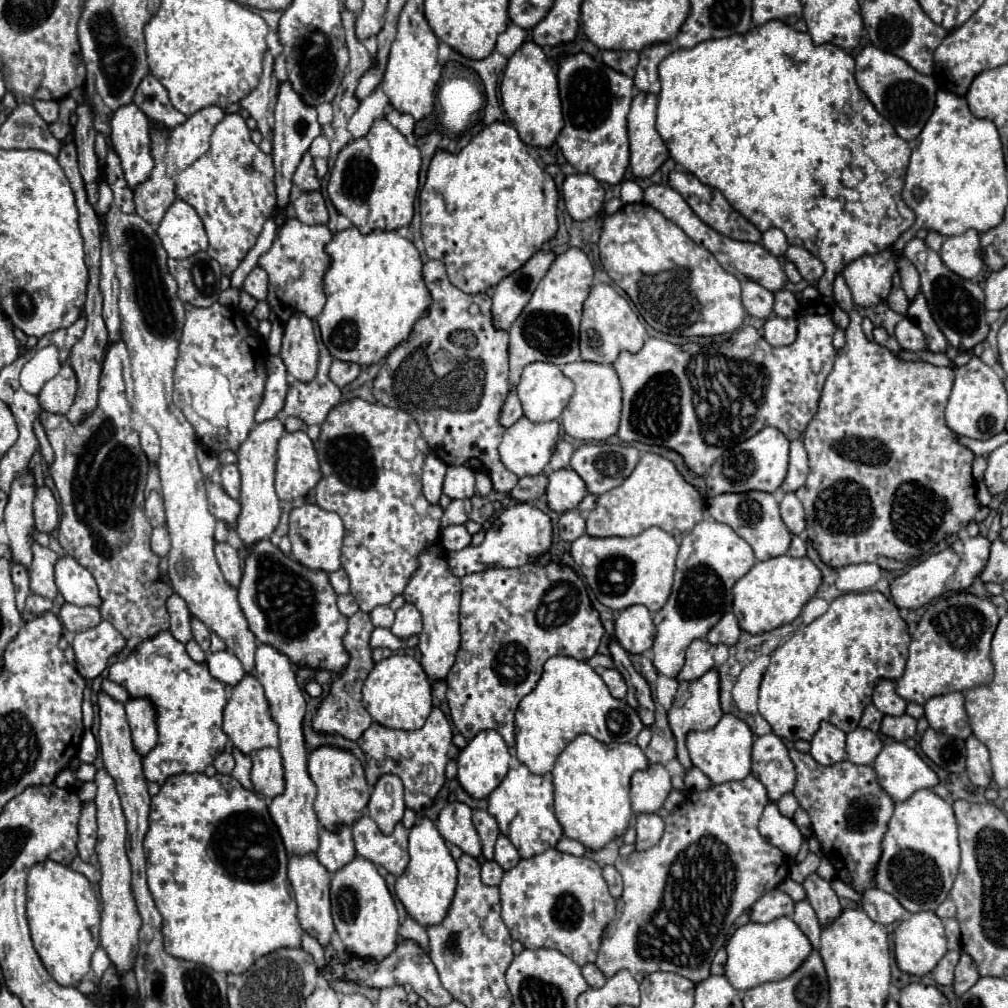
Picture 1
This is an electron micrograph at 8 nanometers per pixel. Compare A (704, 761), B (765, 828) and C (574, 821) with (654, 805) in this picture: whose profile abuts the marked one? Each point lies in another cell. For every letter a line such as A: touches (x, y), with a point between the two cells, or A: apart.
A: apart
B: apart
C: touches (629, 788)

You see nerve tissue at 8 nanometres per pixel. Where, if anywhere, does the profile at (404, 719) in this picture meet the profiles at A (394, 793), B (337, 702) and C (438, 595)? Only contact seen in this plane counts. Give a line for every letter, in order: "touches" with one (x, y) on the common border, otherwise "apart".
A: apart
B: touches (361, 695)
C: touches (424, 672)

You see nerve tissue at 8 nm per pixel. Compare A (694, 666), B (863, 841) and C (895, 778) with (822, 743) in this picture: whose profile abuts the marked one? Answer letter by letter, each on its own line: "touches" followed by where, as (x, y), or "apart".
A: apart
B: touches (824, 765)
C: apart

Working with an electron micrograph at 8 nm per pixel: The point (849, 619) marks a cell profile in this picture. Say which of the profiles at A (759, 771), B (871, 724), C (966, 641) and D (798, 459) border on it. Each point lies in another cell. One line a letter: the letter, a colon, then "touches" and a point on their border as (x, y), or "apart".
A: touches (777, 735)
B: touches (862, 714)
C: touches (906, 658)
D: apart

